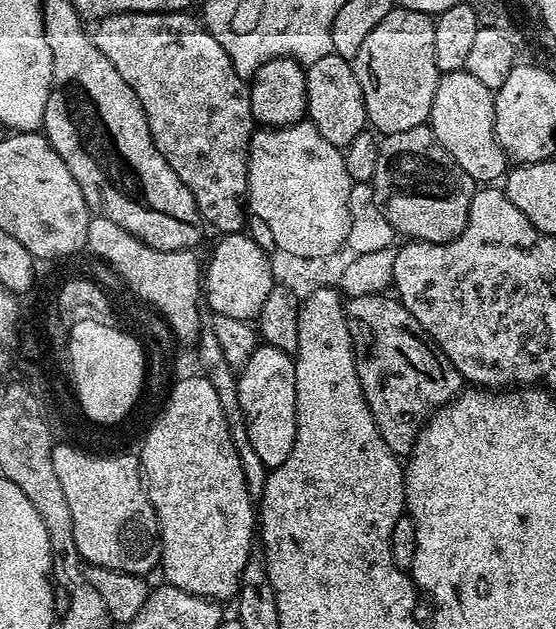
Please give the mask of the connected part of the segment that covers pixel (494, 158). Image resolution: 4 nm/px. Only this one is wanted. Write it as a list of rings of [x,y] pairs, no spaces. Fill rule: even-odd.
[[[466,69],[439,77],[428,125],[451,160],[468,172],[475,184],[494,184],[505,175],[508,159],[494,131],[494,94]]]

